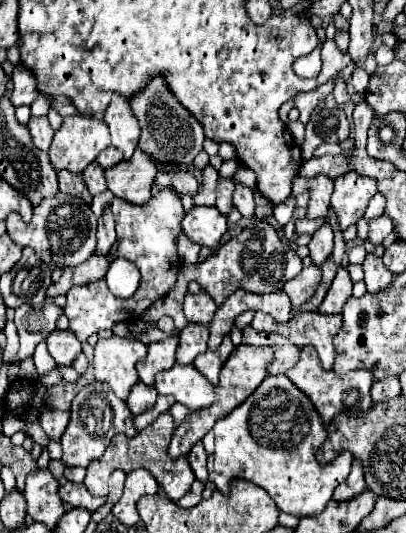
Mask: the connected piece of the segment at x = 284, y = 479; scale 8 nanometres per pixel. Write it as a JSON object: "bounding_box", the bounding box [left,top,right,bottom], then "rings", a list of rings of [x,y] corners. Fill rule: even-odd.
{"bounding_box":[212,374,352,516],"rings":[[[284,374],[266,376],[264,382],[240,404],[236,406],[228,416],[218,420],[214,424],[216,434],[216,450],[214,450],[214,470],[212,480],[220,492],[228,492],[228,482],[232,478],[250,480],[256,486],[264,488],[272,500],[276,500],[276,506],[286,514],[298,514],[298,516],[314,516],[324,510],[326,502],[332,498],[334,488],[346,480],[350,474],[352,456],[350,452],[340,452],[332,462],[320,464],[316,460],[316,450],[326,440],[326,426],[322,418],[318,416],[318,410],[314,408],[312,400],[302,394],[296,384],[292,384]]]}

